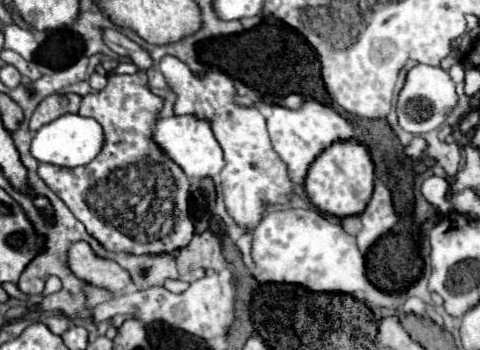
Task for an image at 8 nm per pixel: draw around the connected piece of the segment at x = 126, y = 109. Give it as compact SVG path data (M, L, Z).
M138 73L138 75L112 75L108 77L108 85L98 91L98 93L90 93L86 97L82 97L82 103L80 103L80 109L78 109L78 115L82 117L92 117L96 119L102 129L104 129L104 149L96 155L96 159L92 159L88 165L82 165L82 167L76 167L76 169L60 169L56 165L38 165L38 177L68 205L68 209L74 213L74 217L78 221L84 223L86 231L98 239L106 249L110 251L124 251L124 253L132 253L132 255L146 255L146 253L174 253L182 247L186 247L194 235L194 225L188 217L188 185L190 181L186 179L186 175L182 173L182 169L178 165L174 165L168 157L164 157L164 153L150 141L150 133L152 133L152 127L156 123L156 115L160 113L162 109L162 99L154 93L150 93L148 85L146 85L146 75L144 73Z

